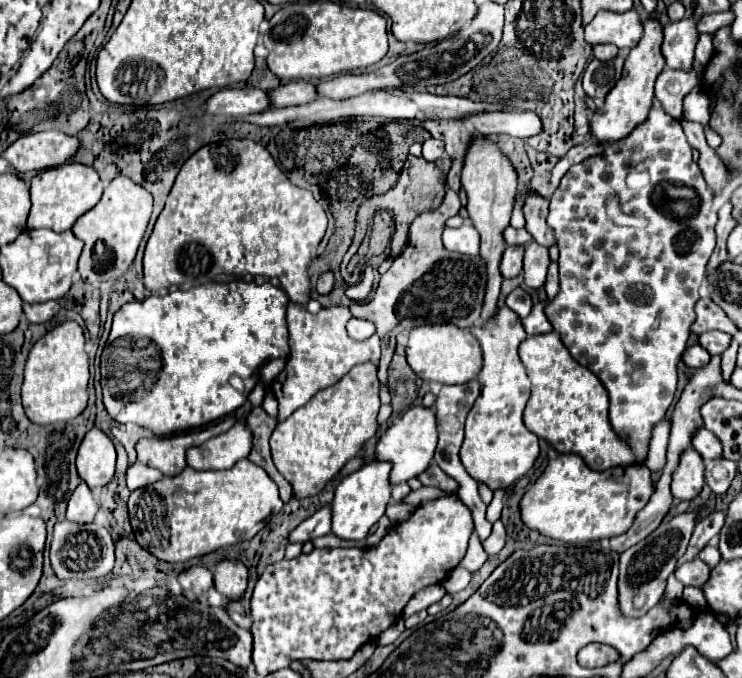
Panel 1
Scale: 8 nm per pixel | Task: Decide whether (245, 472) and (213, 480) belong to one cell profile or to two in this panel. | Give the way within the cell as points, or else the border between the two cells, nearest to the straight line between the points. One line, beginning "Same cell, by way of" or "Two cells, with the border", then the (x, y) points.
Same cell, by way of (228, 477)

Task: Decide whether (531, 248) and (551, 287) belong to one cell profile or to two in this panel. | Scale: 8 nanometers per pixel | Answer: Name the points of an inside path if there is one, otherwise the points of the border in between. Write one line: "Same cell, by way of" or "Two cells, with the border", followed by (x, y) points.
Two cells, with the border (543, 287), (547, 279), (548, 267), (550, 266), (551, 262)

